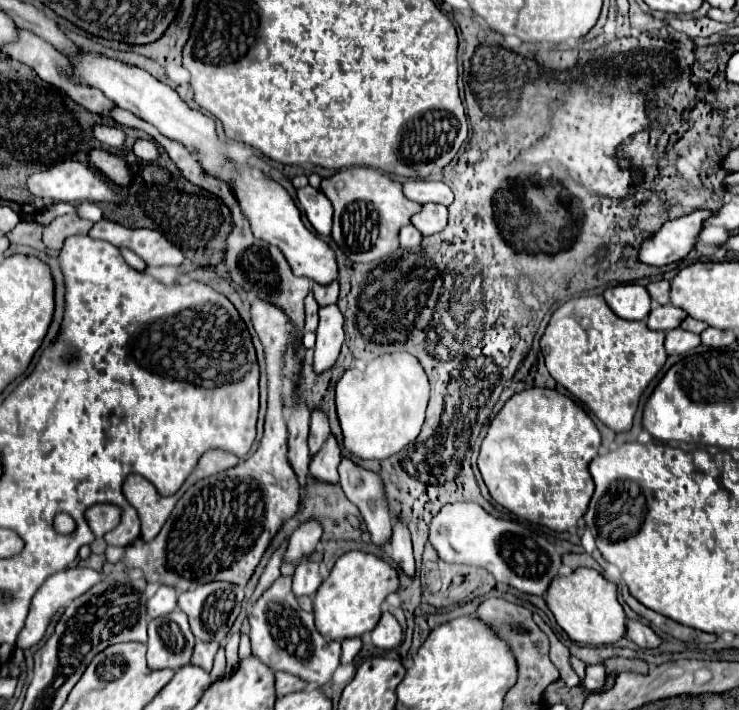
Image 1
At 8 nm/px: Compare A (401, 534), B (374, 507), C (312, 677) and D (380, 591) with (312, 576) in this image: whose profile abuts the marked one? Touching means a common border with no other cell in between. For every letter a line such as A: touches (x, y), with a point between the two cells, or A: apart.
A: apart
B: apart
C: touches (291, 587)
D: touches (318, 587)

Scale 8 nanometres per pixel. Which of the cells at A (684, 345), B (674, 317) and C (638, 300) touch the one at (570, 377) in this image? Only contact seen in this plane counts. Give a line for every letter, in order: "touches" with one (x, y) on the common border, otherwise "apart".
A: touches (663, 344)
B: touches (653, 329)
C: touches (615, 313)

